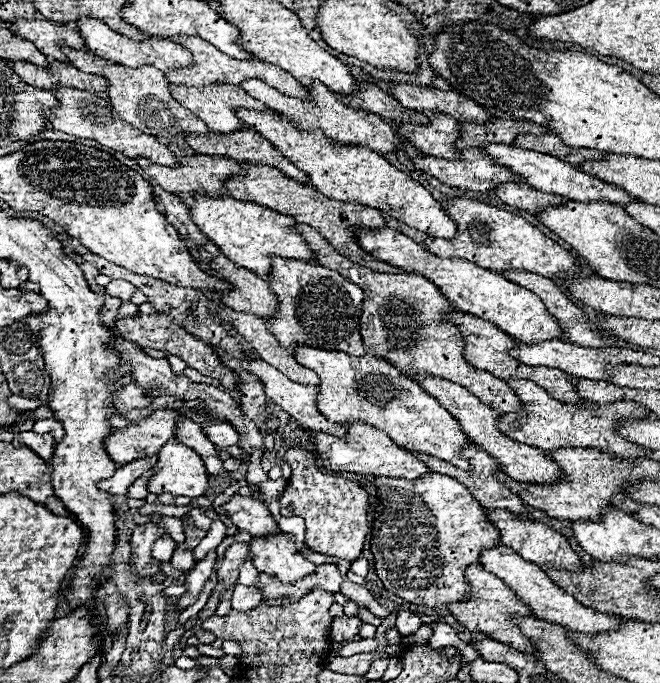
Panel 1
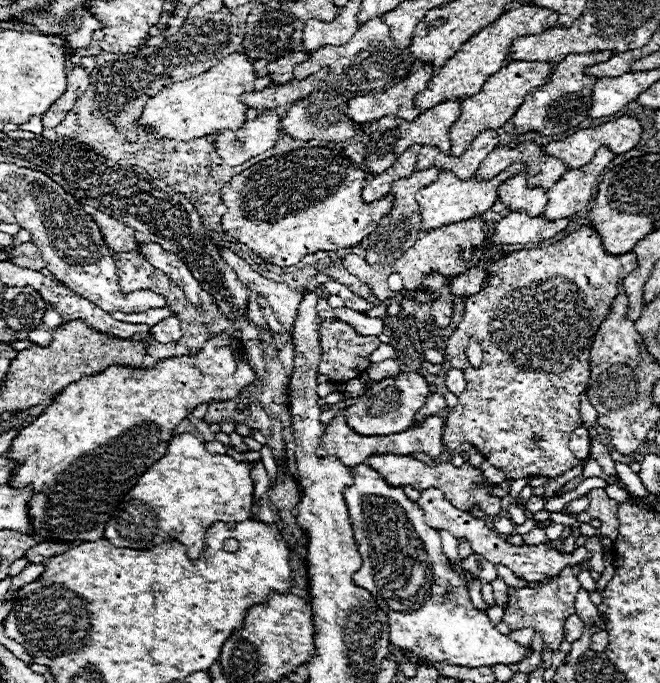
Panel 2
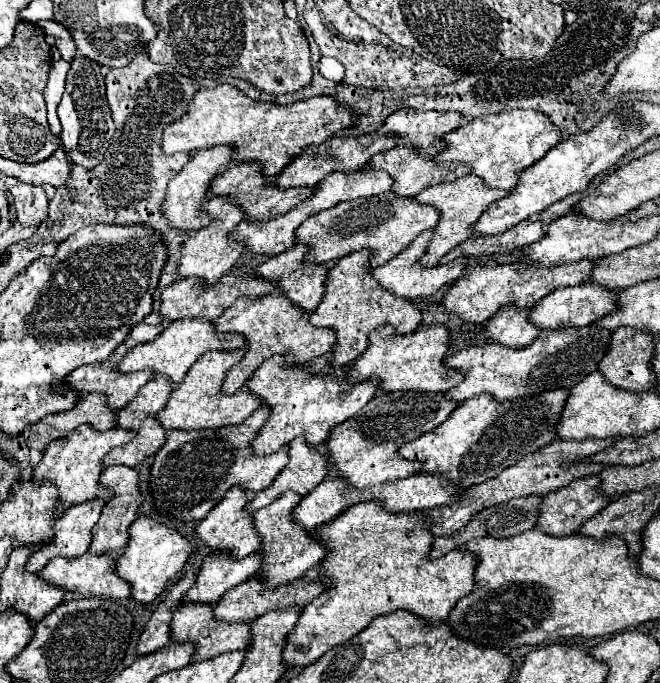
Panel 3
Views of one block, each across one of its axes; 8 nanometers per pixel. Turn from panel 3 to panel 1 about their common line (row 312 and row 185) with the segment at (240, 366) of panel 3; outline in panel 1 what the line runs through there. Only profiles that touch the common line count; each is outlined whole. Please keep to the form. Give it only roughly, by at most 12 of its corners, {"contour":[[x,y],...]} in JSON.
{"contour":[[242,162],[224,188],[318,230],[344,258],[402,274],[362,252],[354,228],[382,228],[378,210],[324,198],[280,170]]}

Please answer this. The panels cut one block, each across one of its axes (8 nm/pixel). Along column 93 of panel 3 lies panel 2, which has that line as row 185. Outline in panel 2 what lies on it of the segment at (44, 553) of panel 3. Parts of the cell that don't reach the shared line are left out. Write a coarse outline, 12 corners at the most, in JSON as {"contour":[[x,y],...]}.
{"contour":[[526,172],[498,186],[510,212],[542,216],[546,190],[528,188]]}

